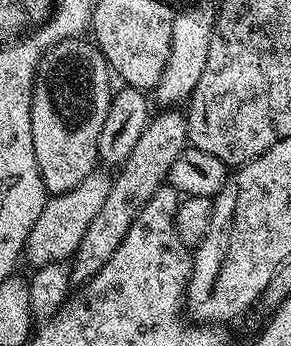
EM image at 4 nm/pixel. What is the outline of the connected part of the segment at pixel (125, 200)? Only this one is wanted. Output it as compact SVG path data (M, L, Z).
M164 109L161 115L153 114L148 120L142 137L138 137L134 149L130 149L130 157L119 164L117 175L114 175L110 185L110 193L106 193L106 201L102 209L98 209L94 221L90 221L90 229L82 236L78 249L72 254L70 266L72 269L73 284L83 285L88 283L114 257L114 249L122 245L122 237L134 225L134 217L142 213L146 201L158 193L160 187L165 186L170 165L178 161L178 157L189 146L188 142L188 120L185 112L180 109Z

